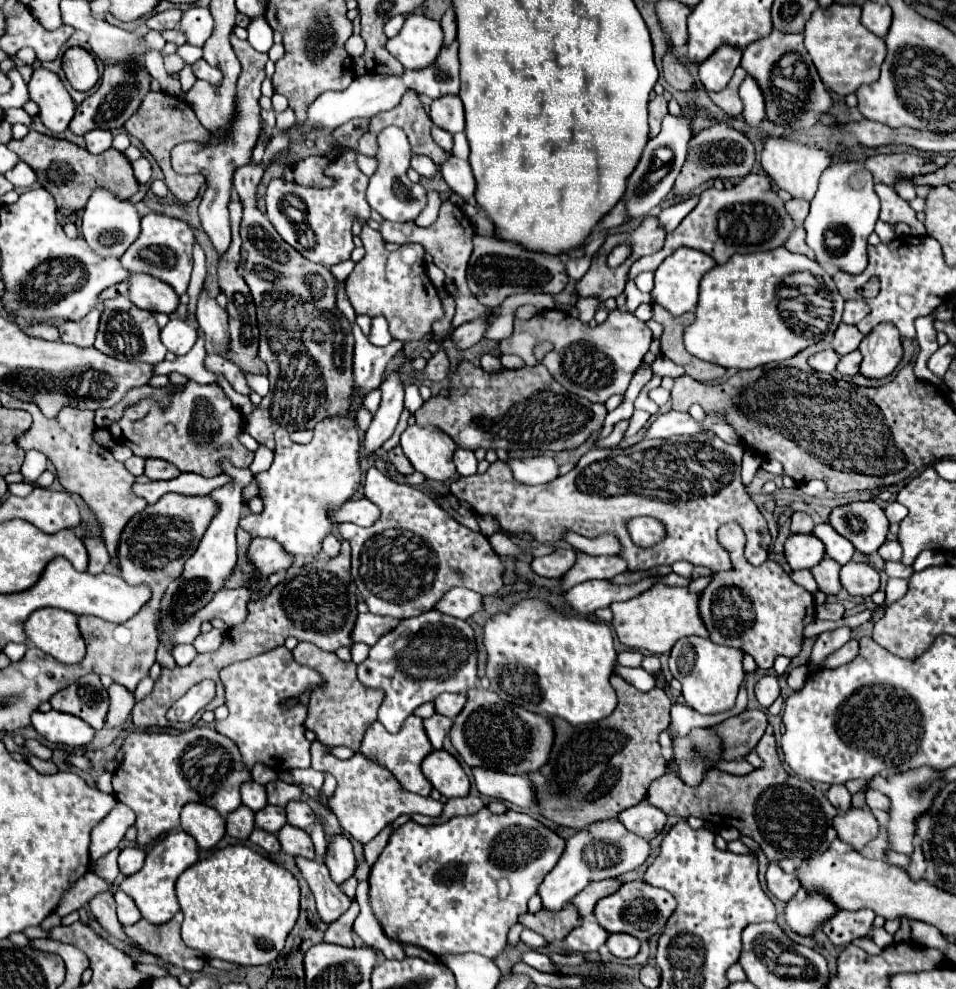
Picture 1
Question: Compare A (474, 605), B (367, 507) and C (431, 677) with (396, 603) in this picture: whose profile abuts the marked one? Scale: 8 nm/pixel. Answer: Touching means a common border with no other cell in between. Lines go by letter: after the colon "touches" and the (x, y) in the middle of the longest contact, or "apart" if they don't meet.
A: touches (459, 586)
B: touches (378, 509)
C: touches (417, 615)

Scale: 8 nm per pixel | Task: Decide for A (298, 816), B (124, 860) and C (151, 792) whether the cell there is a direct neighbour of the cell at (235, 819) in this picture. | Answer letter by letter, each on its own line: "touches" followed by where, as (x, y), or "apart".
A: apart
B: apart
C: touches (233, 810)

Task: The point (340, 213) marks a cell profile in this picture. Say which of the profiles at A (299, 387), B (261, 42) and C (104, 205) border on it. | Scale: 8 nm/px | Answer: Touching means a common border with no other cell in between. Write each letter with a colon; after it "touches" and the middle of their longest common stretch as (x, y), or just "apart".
A: touches (291, 245)
B: apart
C: apart

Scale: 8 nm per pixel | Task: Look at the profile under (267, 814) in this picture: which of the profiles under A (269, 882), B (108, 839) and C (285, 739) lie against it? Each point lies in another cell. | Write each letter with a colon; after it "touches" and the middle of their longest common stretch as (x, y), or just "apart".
A: apart
B: apart
C: apart

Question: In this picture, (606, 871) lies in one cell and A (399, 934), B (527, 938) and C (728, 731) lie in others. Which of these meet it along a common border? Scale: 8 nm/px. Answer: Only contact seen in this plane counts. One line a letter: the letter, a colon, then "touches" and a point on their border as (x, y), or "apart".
A: touches (554, 866)
B: apart
C: apart

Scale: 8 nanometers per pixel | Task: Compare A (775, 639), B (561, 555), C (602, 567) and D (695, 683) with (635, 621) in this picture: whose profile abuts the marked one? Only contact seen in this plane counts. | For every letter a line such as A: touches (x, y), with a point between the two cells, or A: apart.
A: touches (701, 617)
B: apart
C: apart
D: touches (686, 636)

